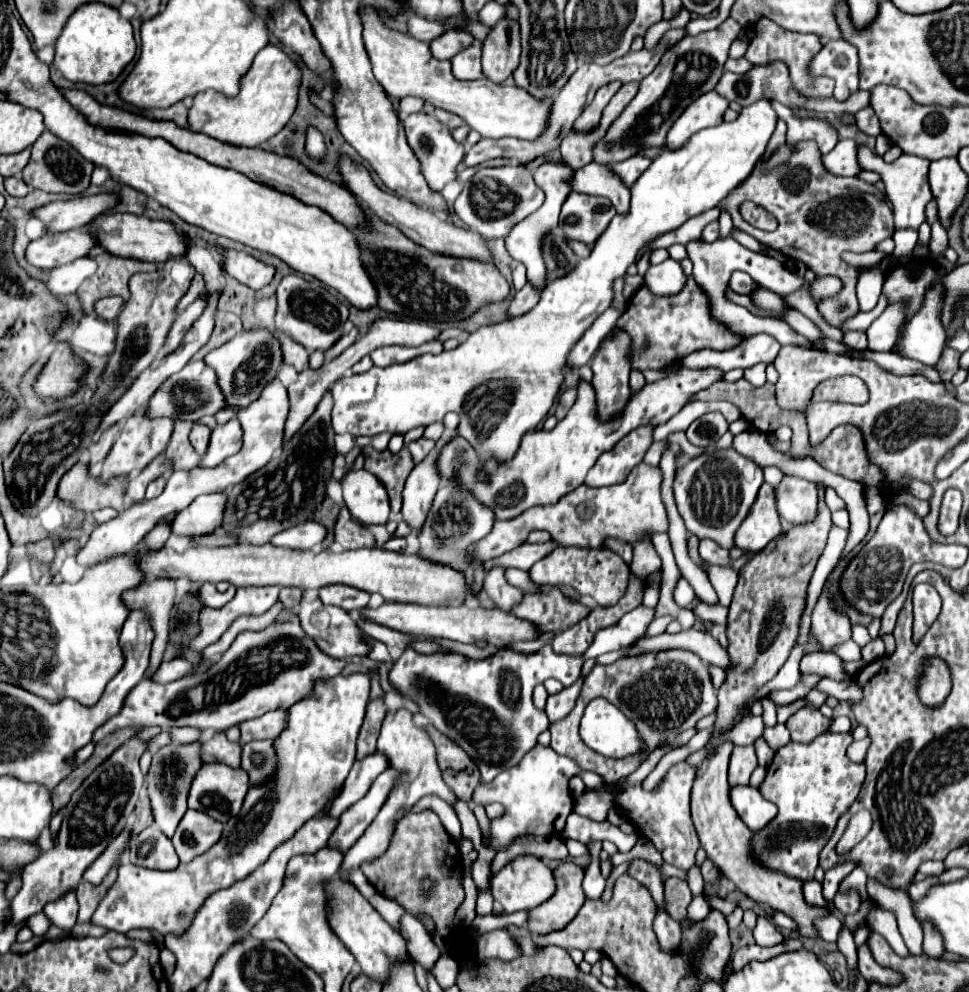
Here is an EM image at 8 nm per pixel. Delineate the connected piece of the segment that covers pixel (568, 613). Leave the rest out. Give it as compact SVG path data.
M542 585L542 593L526 595L520 605L512 609L514 615L532 621L540 631L566 631L586 617L590 607L584 603L570 603L558 589Z

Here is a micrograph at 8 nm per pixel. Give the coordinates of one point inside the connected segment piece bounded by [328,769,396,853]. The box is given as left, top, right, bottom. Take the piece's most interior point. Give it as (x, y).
(353, 822)

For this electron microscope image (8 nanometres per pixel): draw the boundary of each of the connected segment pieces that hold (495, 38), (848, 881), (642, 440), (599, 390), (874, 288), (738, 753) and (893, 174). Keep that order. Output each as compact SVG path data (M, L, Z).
M500 19L482 45L484 77L502 83L520 63L520 25L516 21Z
M860 867L855 868L840 884L839 891L847 892L849 889L854 888L858 891L862 900L869 898L866 890L867 875Z
M642 425L618 441L610 451L602 453L596 465L590 469L585 484L590 487L604 487L624 481L628 473L644 459L648 447L652 445L654 425Z
M616 329L606 339L602 339L598 351L594 353L594 357L590 361L590 367L594 371L592 385L594 385L596 401L598 401L598 415L604 419L612 419L616 413L620 413L628 401L628 395L630 395L628 377L630 377L630 369L632 369L628 365L628 357L632 357L632 337L628 337L628 333L624 333L624 329Z
M880 263L872 267L862 267L858 271L856 297L860 303L860 311L870 311L876 307L882 293L882 283L884 283L884 275L880 271Z
M750 745L734 747L732 757L730 757L730 771L728 771L730 785L748 783L750 773L756 769L756 765L758 765L758 761L756 761L754 747L750 747Z
M858 147L858 161L860 161L862 169L876 171L882 177L882 181L886 185L886 195L892 201L896 229L920 229L920 225L926 221L924 207L932 199L932 191L928 185L930 161L924 157L902 153L894 163L884 163L884 159L880 155L872 155L872 151L868 147Z

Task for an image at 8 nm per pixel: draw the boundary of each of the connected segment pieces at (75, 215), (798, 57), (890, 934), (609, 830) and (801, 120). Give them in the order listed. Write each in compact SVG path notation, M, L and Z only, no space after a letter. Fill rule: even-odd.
M90 195L90 197L78 197L78 199L70 199L70 201L52 201L48 205L36 207L32 211L32 217L38 217L44 225L46 231L52 233L62 233L62 231L70 231L70 229L84 229L84 225L88 225L94 217L110 211L116 205L116 195Z
M760 17L756 21L756 25L752 27L752 31L754 31L754 37L752 37L752 43L748 43L748 51L744 55L750 63L770 65L772 61L784 61L788 65L788 71L790 71L790 77L792 77L792 85L796 85L796 91L798 93L803 94L808 99L832 97L835 87L835 82L832 79L811 79L810 77L806 77L808 61L822 49L822 43L820 43L820 37L818 35L796 33L796 31L782 29L780 25L776 25L768 17Z
M879 907L872 908L868 914L868 925L872 931L885 937L896 954L901 957L910 955L898 930L897 921L892 912Z
M572 813L566 821L566 831L560 833L560 837L570 837L576 839L584 845L588 845L590 841L612 841L614 845L620 845L622 853L628 853L634 845L636 845L636 837L634 835L626 835L622 833L618 827L614 827L608 821L592 821L588 817L576 815Z
M772 103L772 109L776 109L776 115L788 123L786 143L790 147L794 147L800 141L808 141L808 139L820 139L822 155L830 153L830 149L836 147L838 137L830 123L826 123L818 117L798 117L786 105L780 105L780 103Z

